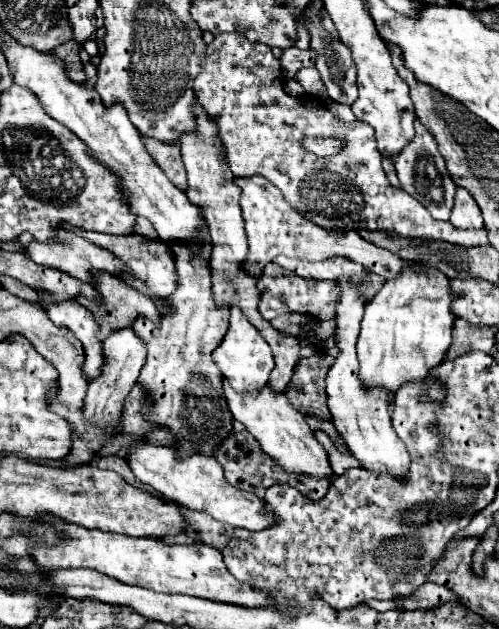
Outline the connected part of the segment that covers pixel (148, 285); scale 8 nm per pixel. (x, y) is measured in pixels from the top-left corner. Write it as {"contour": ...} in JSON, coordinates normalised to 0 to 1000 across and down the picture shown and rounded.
{"contour":[[[176,369],[176,382],[184,382],[192,391],[224,401],[232,410],[240,410],[253,423],[261,423],[273,436],[273,442],[248,439],[248,445],[285,461],[289,467],[305,471],[341,471],[341,464],[349,464],[349,458],[357,458],[357,436],[349,426],[349,401],[337,388],[325,388],[321,382],[301,382],[293,375],[224,375],[224,372],[192,372],[192,369]]]}

